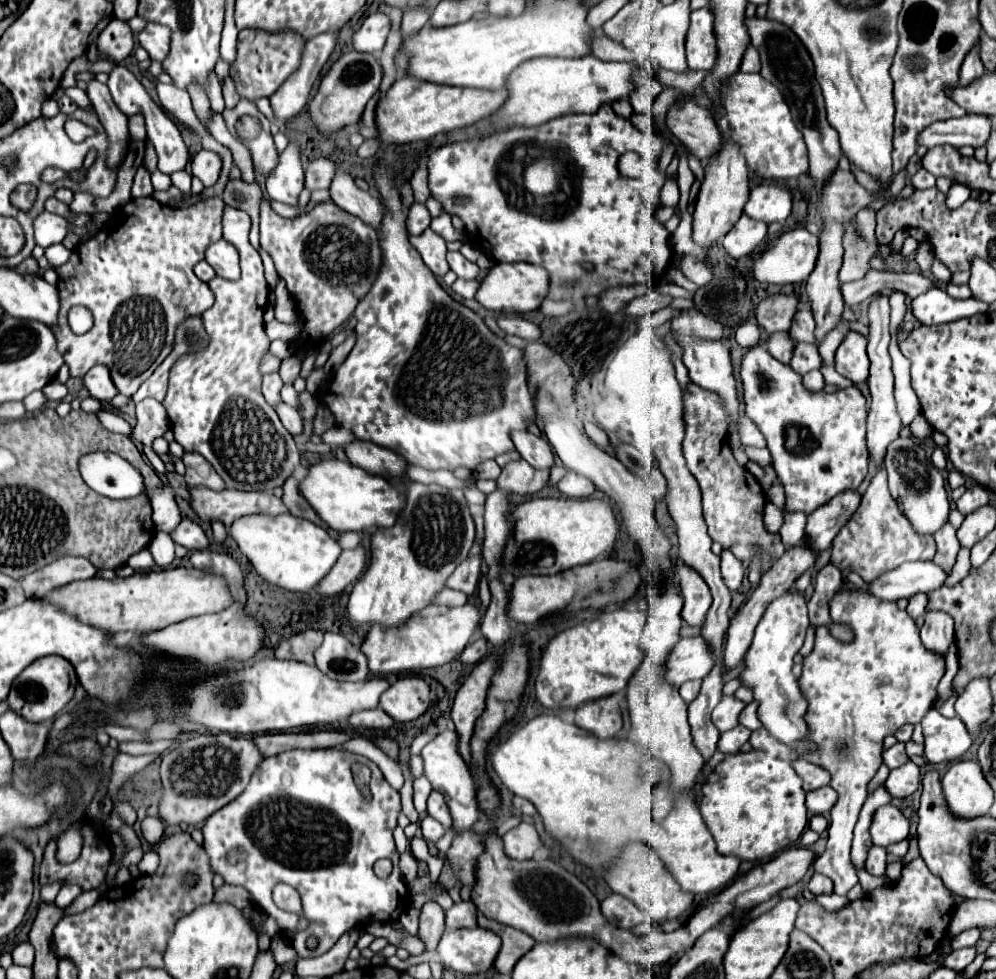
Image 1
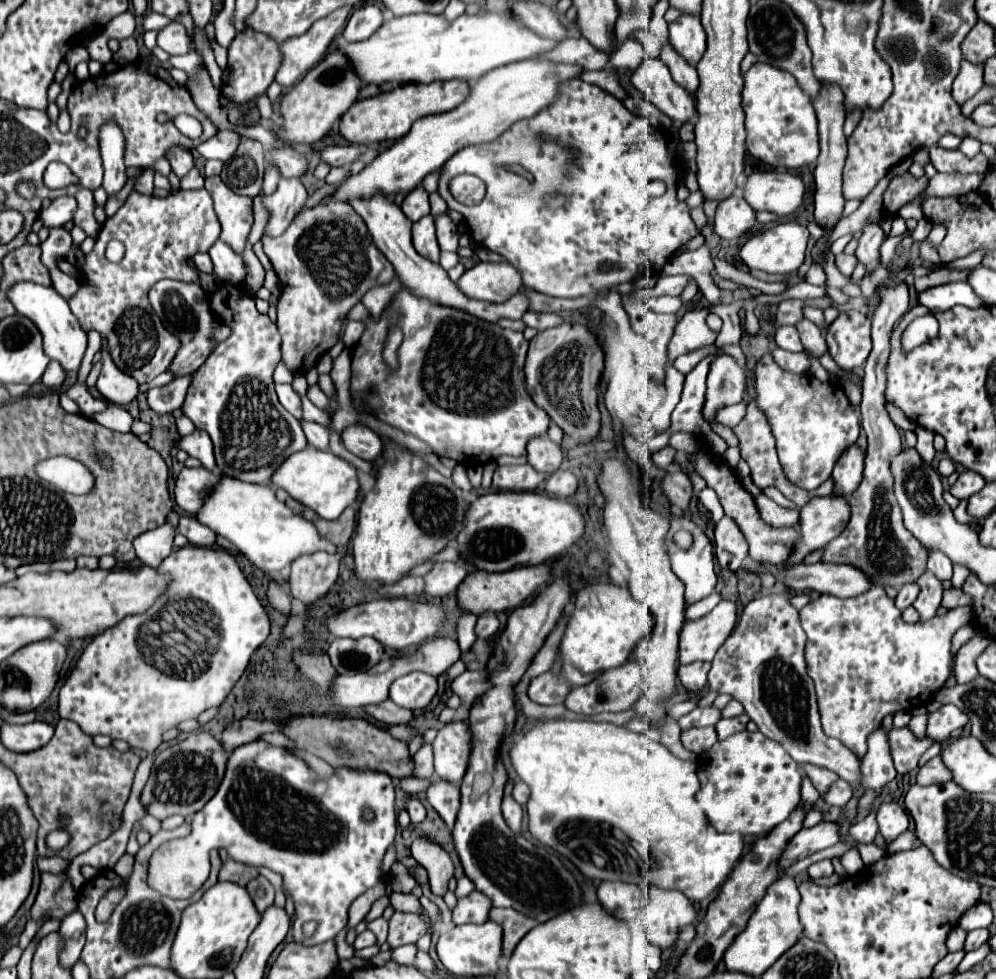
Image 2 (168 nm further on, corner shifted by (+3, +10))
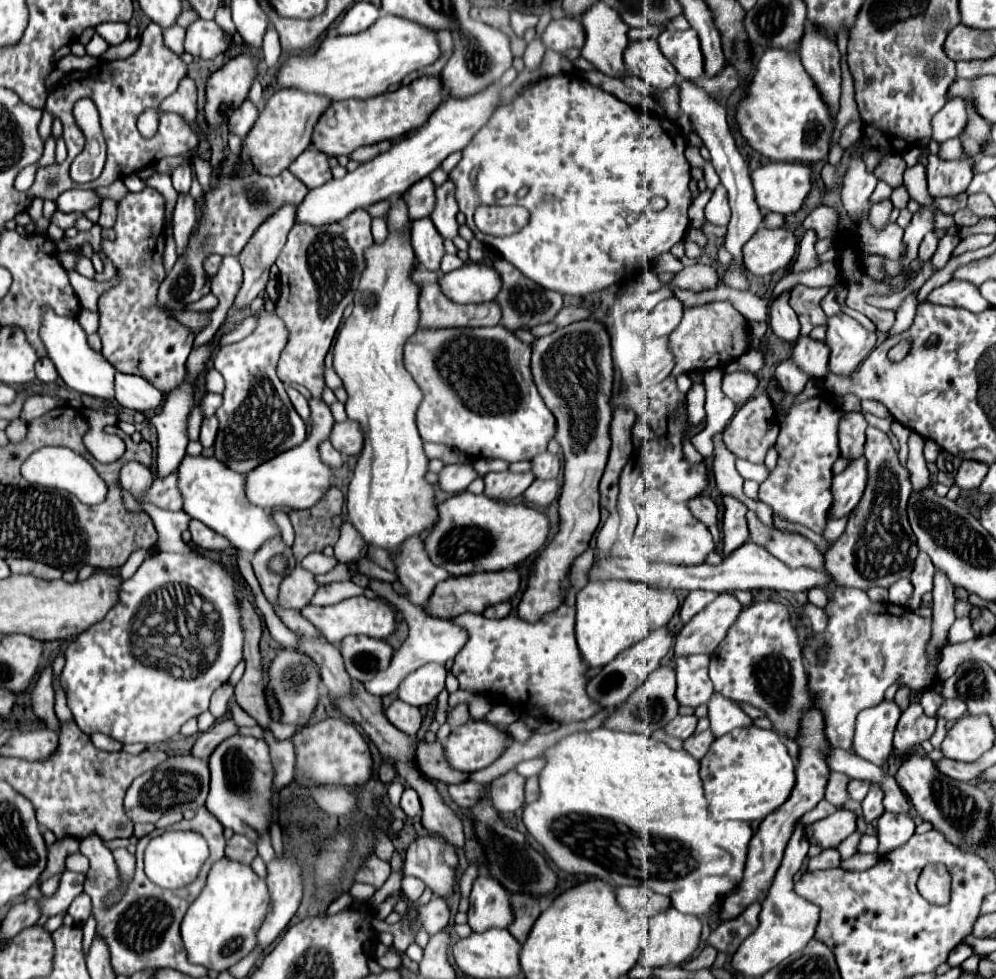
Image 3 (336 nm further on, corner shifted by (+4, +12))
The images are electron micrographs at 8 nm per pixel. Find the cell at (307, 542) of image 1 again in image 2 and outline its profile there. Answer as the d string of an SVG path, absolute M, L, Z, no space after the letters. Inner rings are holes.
M225 476L221 484L215 486L215 490L209 494L203 508L197 512L197 520L235 544L237 550L245 554L253 566L267 574L289 568L291 562L303 554L335 550L333 542L327 542L319 536L319 530L313 522L291 512L287 504L279 502L273 490L265 484L249 484Z

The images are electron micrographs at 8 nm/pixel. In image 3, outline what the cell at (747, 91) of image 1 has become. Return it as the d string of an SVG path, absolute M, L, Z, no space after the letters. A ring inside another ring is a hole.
M782 48L764 52L748 94L738 104L736 120L748 144L774 162L818 162L828 156L832 116L796 52Z

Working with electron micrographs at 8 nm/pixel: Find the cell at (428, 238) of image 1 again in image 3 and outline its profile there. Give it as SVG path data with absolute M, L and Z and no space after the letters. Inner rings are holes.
M430 218L412 222L412 248L416 252L418 264L430 268L430 272L440 272L440 260L444 256L444 240L438 236Z

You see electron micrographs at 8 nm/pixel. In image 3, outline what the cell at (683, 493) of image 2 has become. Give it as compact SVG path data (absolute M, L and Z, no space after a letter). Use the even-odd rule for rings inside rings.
M702 496L702 504L696 502L696 500L690 502L690 512L692 512L700 522L704 522L706 526L718 524L718 508L716 508L714 500L708 498L708 496Z

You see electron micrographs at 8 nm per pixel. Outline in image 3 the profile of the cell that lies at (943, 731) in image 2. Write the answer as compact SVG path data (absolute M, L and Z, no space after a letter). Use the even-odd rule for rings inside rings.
M958 698L944 700L942 706L940 706L940 710L938 710L938 716L946 718L948 722L956 722L964 714L966 714L966 702L964 700L958 700Z

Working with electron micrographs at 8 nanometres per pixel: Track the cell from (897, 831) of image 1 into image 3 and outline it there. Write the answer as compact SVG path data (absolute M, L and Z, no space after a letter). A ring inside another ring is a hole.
M884 812L878 820L878 854L884 856L886 852L892 852L892 848L900 848L906 844L916 830L916 824L906 814L892 814Z

